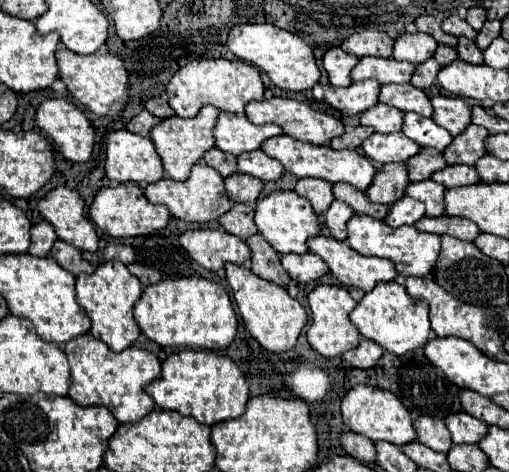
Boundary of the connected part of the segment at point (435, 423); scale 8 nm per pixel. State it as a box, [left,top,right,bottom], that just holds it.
[415,416,453,454]

